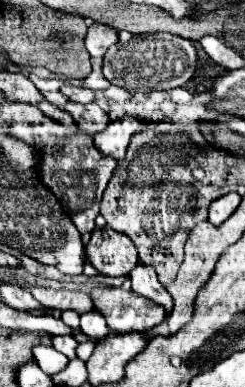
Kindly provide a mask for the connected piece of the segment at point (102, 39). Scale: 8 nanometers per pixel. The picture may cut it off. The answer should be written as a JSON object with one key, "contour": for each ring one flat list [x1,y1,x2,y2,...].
{"contour":[[102,24,90,26,90,28,88,28,88,34,86,34,86,40,84,40,86,50,88,50,90,56,96,58,96,60,100,60,100,58,106,54,106,50,108,50,112,44,116,44,116,42,118,42,118,32,112,30,112,28,106,28,106,26,102,26]]}

